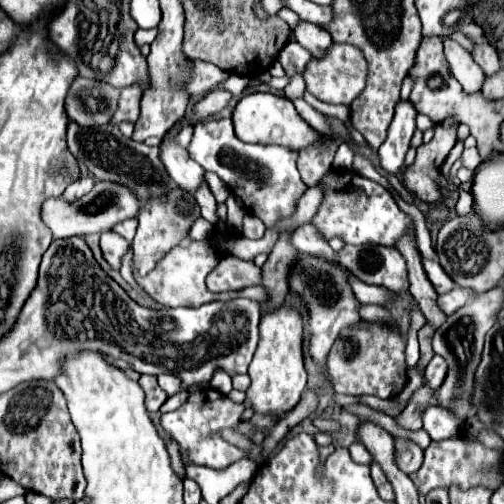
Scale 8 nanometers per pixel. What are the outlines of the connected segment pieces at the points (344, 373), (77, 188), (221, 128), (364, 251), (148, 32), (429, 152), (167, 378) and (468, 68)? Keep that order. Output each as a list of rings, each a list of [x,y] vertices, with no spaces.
[[[365,323],[361,329],[349,329],[345,337],[339,337],[333,343],[327,367],[333,377],[333,387],[341,395],[375,395],[381,399],[393,399],[407,383],[405,339],[389,327]]]
[[[85,175],[85,177],[79,177],[77,181],[73,181],[67,189],[65,189],[65,193],[63,193],[63,197],[67,199],[67,201],[75,201],[75,199],[79,199],[79,197],[83,197],[85,193],[89,193],[91,189],[93,189],[93,185],[95,185],[95,179],[91,177],[91,175]]]
[[[231,119],[203,121],[193,127],[193,137],[187,147],[189,157],[205,171],[217,173],[235,197],[241,197],[245,209],[259,217],[267,227],[273,227],[281,217],[295,211],[295,203],[307,189],[297,171],[297,153],[279,145],[249,145],[235,137]]]
[[[345,245],[343,251],[339,251],[339,263],[367,285],[383,285],[397,293],[405,293],[409,289],[407,265],[397,249]]]
[[[137,29],[135,33],[135,43],[141,47],[145,43],[153,43],[153,39],[157,37],[157,29]]]
[[[447,117],[443,123],[439,123],[435,127],[435,137],[417,147],[415,165],[407,167],[403,173],[405,187],[427,203],[437,203],[443,199],[443,193],[435,185],[433,177],[437,177],[441,163],[457,143],[457,127],[459,121],[455,117]]]
[[[159,375],[159,387],[167,393],[167,395],[175,395],[181,389],[181,381],[175,375]]]
[[[445,37],[445,55],[451,65],[455,79],[461,83],[465,93],[477,93],[485,83],[485,73],[473,61],[471,53],[463,49],[455,39]]]

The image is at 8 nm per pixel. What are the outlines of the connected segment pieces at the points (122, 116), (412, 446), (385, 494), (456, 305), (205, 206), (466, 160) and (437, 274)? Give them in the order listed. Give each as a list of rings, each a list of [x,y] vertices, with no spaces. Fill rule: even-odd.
[[[123,89],[111,123],[115,123],[115,125],[119,125],[121,121],[135,123],[139,117],[139,101],[141,101],[141,89]]]
[[[393,435],[393,441],[395,441],[395,465],[403,473],[411,475],[423,463],[423,449],[415,441],[409,441],[405,437]]]
[[[375,461],[371,463],[371,477],[373,477],[373,483],[375,483],[375,487],[377,487],[377,491],[379,491],[381,499],[385,499],[385,501],[393,501],[393,499],[395,499],[393,487],[391,487],[389,479],[385,477],[383,469],[381,469]]]
[[[455,287],[453,291],[449,291],[449,293],[445,293],[443,297],[439,297],[439,299],[437,299],[437,305],[439,305],[439,309],[441,309],[445,315],[451,315],[451,313],[455,313],[457,309],[461,309],[461,307],[469,301],[471,293],[473,293],[471,289]]]
[[[209,187],[201,189],[201,193],[197,193],[195,199],[197,199],[199,207],[201,207],[201,215],[203,215],[209,223],[217,225],[217,221],[219,221],[219,217],[217,217],[217,201],[215,201],[213,193],[209,191]]]
[[[473,147],[473,149],[465,149],[463,155],[461,155],[461,163],[463,163],[463,167],[467,167],[467,169],[471,169],[471,171],[477,169],[477,165],[481,163],[477,149],[475,149],[475,147]]]
[[[421,257],[421,261],[423,261],[423,269],[425,269],[429,281],[433,283],[433,287],[437,291],[449,291],[451,287],[455,287],[453,281],[447,277],[447,273],[441,269],[441,265],[437,261],[431,261],[427,257]]]

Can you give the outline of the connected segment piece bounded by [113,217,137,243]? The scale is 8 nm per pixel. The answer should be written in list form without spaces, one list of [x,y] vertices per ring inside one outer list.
[[[133,217],[133,219],[125,219],[125,221],[121,221],[121,223],[117,223],[117,225],[113,227],[113,231],[119,233],[121,237],[125,237],[129,243],[131,243],[133,237],[135,237],[135,229],[137,229],[137,219],[135,219],[135,217]]]

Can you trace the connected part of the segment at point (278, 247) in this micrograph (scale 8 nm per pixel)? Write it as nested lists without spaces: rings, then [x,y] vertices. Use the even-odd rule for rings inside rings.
[[[281,233],[279,241],[275,243],[273,251],[269,253],[267,263],[261,267],[261,287],[267,291],[267,301],[261,305],[263,313],[271,313],[273,309],[279,309],[287,289],[285,289],[285,265],[289,265],[289,257],[293,257],[295,247],[289,243],[289,233]]]

